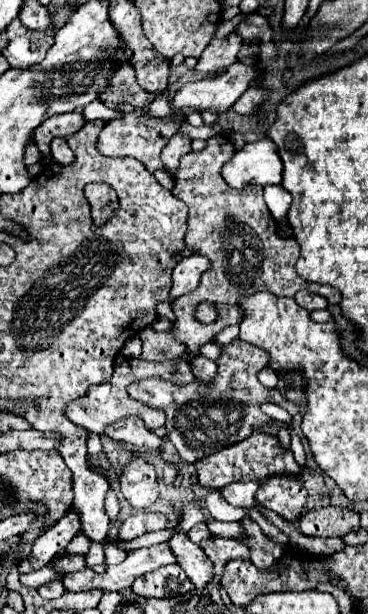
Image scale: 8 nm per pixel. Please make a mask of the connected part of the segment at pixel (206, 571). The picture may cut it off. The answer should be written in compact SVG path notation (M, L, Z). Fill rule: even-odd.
M183 532L173 534L169 544L177 556L177 564L185 570L195 588L207 588L207 584L213 580L213 562L209 560L209 556L199 546L195 546Z

